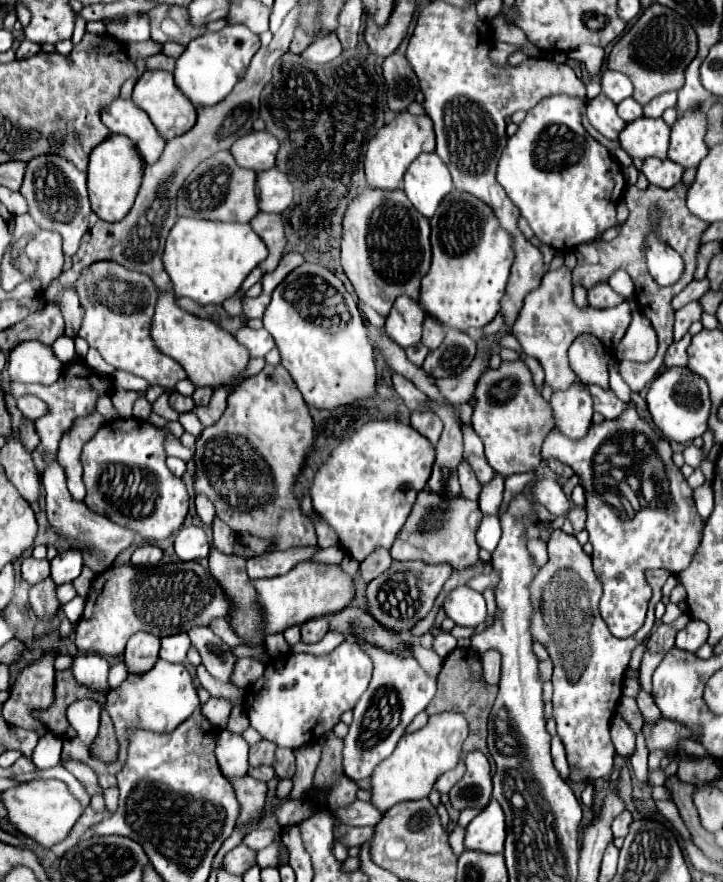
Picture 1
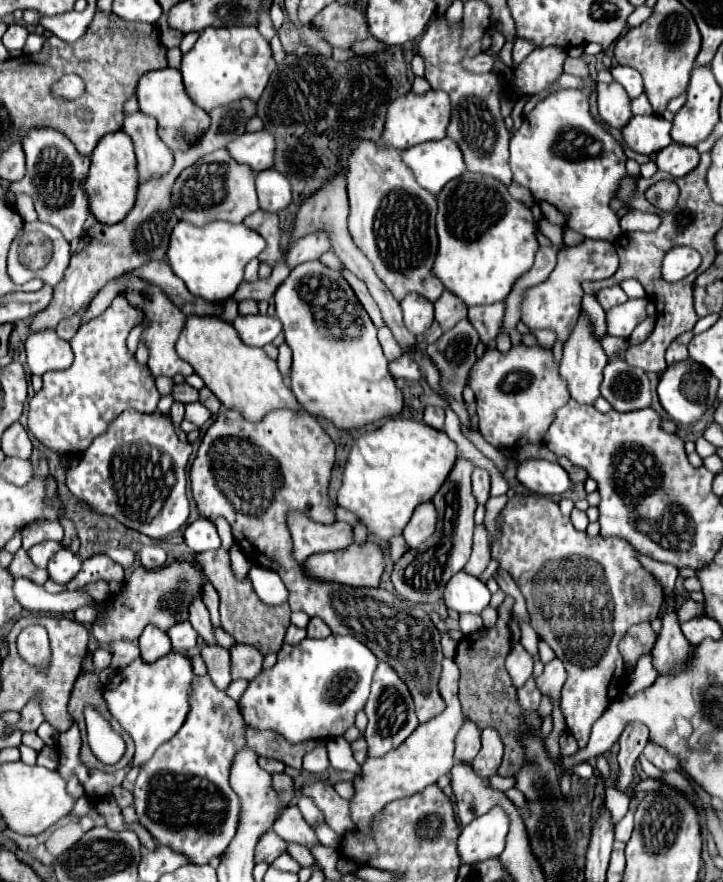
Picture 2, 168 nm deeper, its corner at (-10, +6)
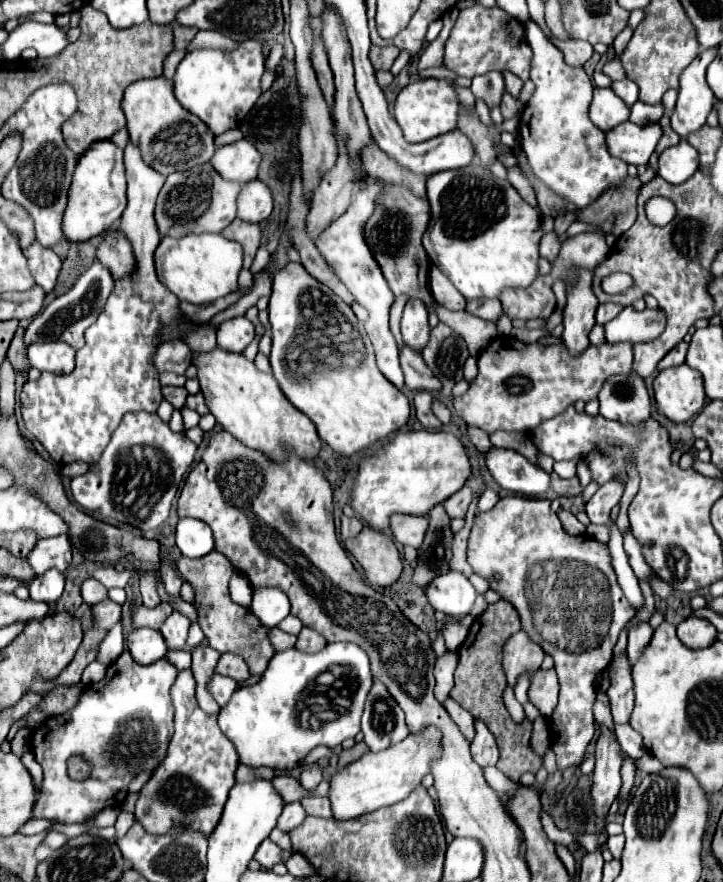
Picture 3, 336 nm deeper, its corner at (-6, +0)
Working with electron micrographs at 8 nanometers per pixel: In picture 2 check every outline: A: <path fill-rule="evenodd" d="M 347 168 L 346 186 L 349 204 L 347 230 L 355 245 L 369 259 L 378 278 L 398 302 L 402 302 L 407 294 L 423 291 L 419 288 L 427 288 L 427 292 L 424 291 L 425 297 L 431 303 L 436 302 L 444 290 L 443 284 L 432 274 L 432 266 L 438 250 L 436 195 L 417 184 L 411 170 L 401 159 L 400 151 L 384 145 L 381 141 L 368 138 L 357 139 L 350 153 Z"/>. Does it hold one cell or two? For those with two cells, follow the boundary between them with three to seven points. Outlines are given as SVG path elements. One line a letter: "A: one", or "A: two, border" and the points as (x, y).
A: one

